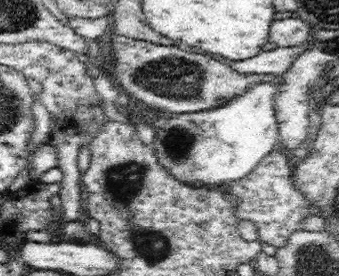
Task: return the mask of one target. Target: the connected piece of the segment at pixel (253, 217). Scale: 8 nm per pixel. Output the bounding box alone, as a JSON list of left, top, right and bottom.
[221,150,315,247]

